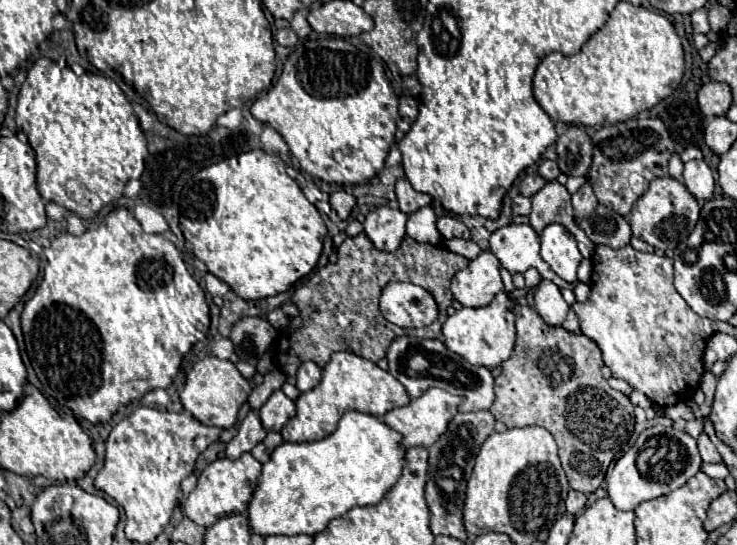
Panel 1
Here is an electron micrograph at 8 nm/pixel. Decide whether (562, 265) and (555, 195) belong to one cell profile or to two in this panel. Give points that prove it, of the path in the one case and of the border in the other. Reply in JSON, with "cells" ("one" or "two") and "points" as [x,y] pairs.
{"cells":"two","points":[[540,234],[547,225],[552,225],[553,223],[564,225],[575,236],[578,248],[584,258]]}

